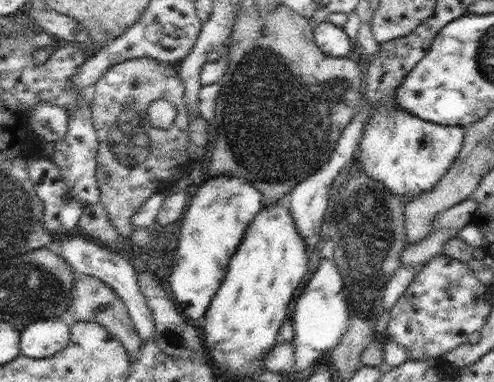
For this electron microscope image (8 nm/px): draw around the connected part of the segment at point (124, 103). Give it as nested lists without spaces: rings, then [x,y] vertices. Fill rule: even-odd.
[[[148,58],[133,59],[111,68],[95,82],[90,90],[92,97],[91,112],[93,125],[99,138],[98,149],[98,169],[96,169],[96,179],[101,192],[100,203],[106,207],[110,221],[114,223],[120,239],[116,247],[132,247],[130,240],[133,232],[132,216],[136,210],[152,196],[158,192],[173,188],[178,181],[189,174],[193,167],[188,157],[188,146],[190,146],[189,128],[189,108],[184,102],[185,85],[178,75],[176,65],[164,64]],[[166,99],[172,102],[176,108],[176,119],[168,130],[156,129],[150,126],[147,111],[152,101]]]

